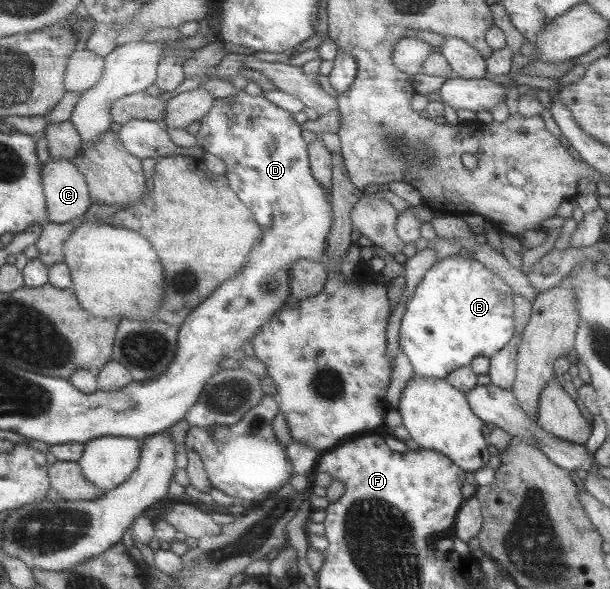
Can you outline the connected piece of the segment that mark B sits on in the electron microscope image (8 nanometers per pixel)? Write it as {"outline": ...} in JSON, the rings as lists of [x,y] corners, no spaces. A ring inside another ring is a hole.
{"outline":[[[460,252],[436,260],[417,283],[411,298],[405,302],[399,323],[398,345],[411,364],[413,377],[443,379],[459,367],[470,366],[471,359],[476,355],[488,358],[495,355],[514,334],[513,294],[503,279],[475,258],[463,258]]]}

